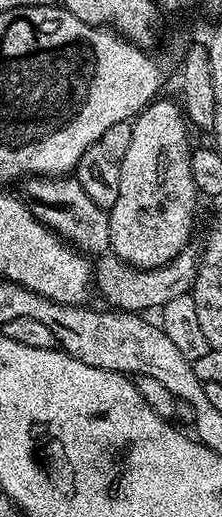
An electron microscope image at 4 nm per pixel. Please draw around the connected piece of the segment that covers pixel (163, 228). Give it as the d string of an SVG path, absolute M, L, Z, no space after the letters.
M155 99L133 118L132 143L118 161L120 196L110 214L113 256L137 269L155 269L168 263L191 244L194 212L200 194L192 179L190 133L183 106L177 100Z

